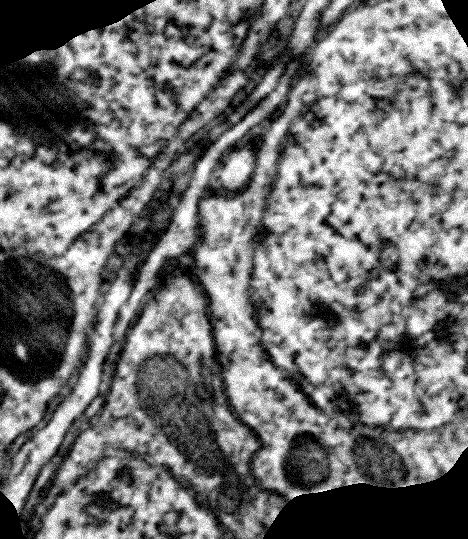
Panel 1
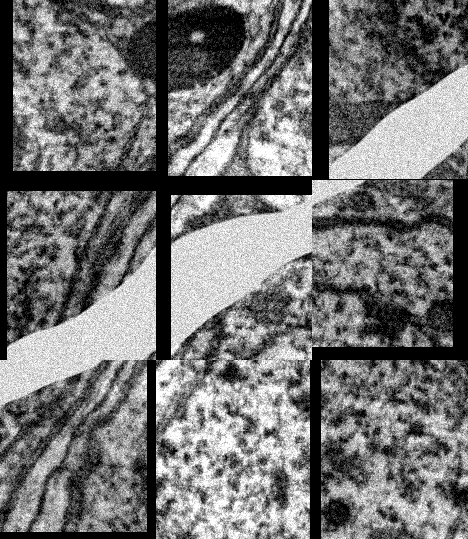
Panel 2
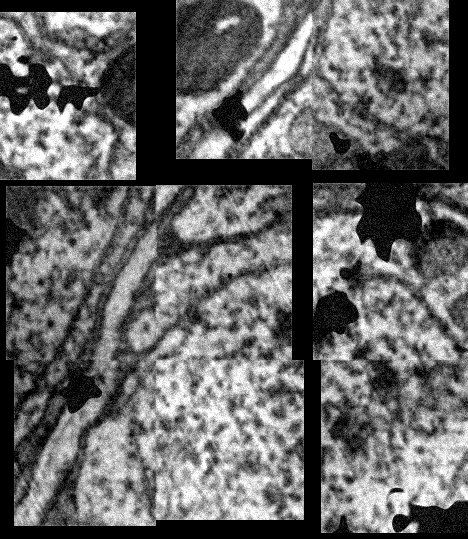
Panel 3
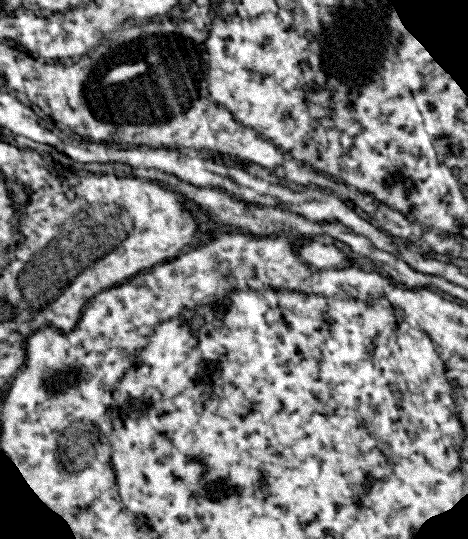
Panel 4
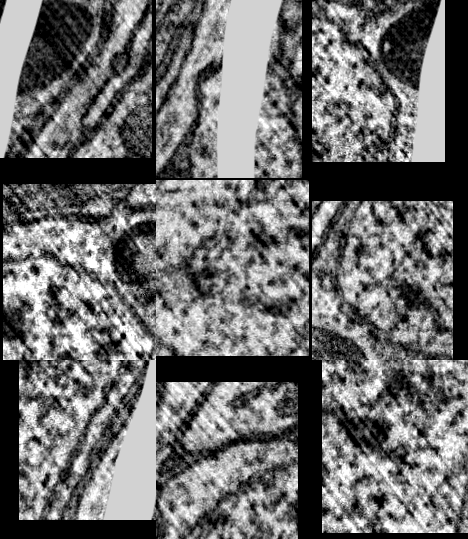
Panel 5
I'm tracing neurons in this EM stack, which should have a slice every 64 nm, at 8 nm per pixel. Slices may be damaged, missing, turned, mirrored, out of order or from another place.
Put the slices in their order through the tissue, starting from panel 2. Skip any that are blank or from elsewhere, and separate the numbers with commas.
2, 4, 1, 3, 5

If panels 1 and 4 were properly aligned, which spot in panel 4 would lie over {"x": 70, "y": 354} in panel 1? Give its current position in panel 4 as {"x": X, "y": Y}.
{"x": 118, "y": 127}

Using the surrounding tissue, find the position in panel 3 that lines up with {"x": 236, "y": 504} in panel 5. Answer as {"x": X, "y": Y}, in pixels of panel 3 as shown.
{"x": 210, "y": 303}

